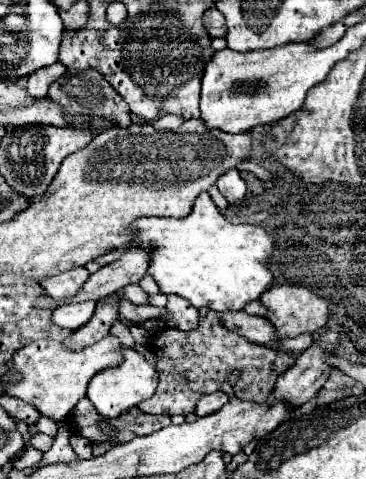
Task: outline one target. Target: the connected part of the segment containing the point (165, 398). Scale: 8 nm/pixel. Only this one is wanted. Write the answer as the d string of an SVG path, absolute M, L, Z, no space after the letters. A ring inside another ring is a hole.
M200 307L200 325L194 331L164 327L148 335L148 345L156 355L160 383L148 401L138 403L138 407L146 413L186 417L194 411L196 399L200 395L218 391L220 383L230 383L240 401L262 403L270 395L276 379L294 363L294 359L286 353L260 347L236 335L234 331L226 331L226 327L216 317L216 311L210 311L208 307Z

